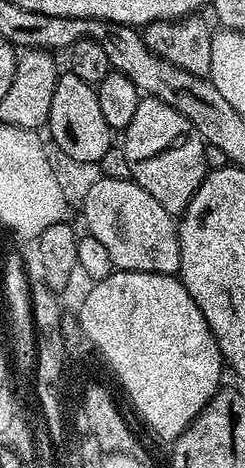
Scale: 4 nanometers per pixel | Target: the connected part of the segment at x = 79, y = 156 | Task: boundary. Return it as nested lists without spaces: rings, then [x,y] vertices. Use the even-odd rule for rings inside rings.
[[[61,71],[56,78],[54,98],[46,125],[52,141],[78,162],[99,164],[100,159],[114,144],[114,129],[106,126],[106,117],[98,106],[98,94],[93,85],[82,82],[73,72]]]

